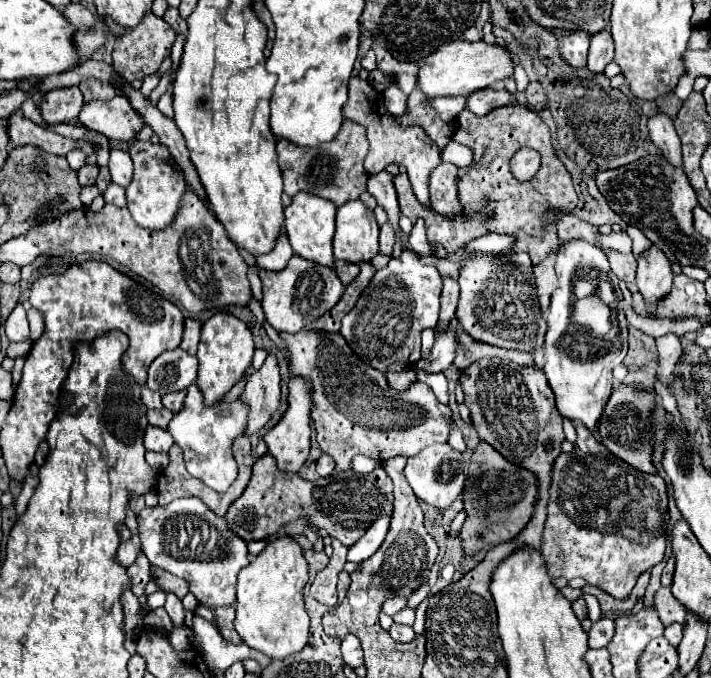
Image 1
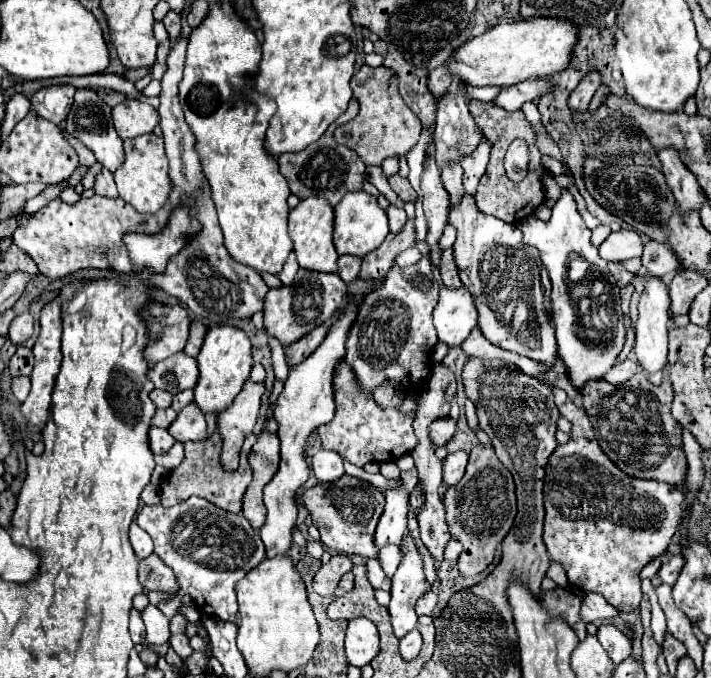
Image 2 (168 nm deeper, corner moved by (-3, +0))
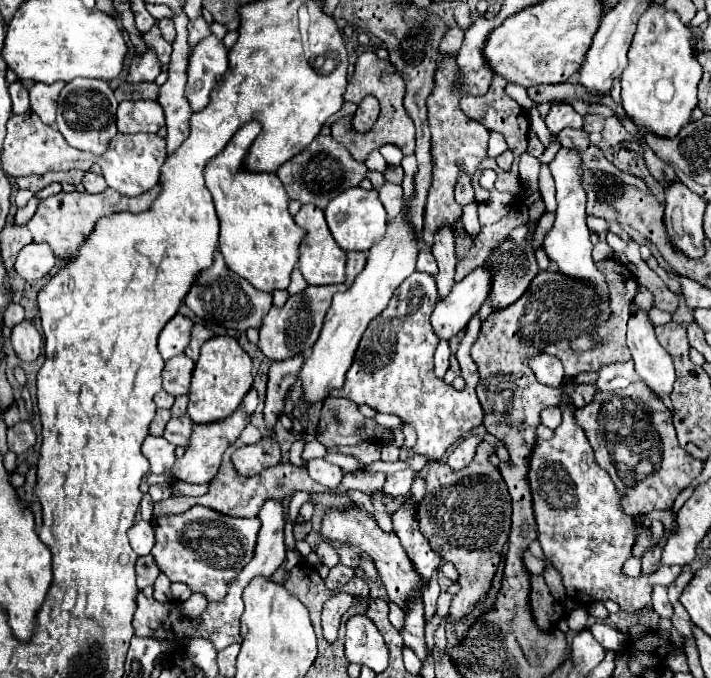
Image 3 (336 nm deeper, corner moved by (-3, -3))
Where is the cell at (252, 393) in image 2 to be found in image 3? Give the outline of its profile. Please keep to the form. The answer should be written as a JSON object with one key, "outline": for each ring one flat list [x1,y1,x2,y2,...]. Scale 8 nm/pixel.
{"outline":[[238,407,234,411,234,415,222,419,222,421,194,425,194,433,192,433,190,445,186,447,186,453,176,459,176,463,170,469,170,473,174,477,178,477,180,481,188,481,188,483,210,483,214,479,214,475,218,475,218,471,220,471,224,451,240,437,240,433,250,423,250,419,252,419,252,415,246,413,244,407]]}

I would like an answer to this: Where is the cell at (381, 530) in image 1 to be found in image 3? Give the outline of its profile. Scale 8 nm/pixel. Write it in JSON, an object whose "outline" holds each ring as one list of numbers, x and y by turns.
{"outline":[[406,469,406,471,398,471,398,473,388,473,388,477,386,477,386,485,384,485,382,491,386,491,386,495,404,497,404,495,410,491,412,477,414,477,414,471,410,471,410,469]]}

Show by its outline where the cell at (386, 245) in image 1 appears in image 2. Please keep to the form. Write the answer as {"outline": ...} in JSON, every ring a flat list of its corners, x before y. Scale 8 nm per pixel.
{"outline":[[390,204,390,206,386,208,386,214,388,214,388,220,390,220,390,232,402,230,402,224,408,220,406,212,404,212,402,208,394,206,394,204]]}

